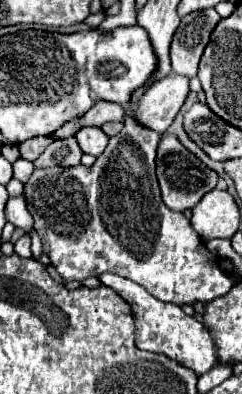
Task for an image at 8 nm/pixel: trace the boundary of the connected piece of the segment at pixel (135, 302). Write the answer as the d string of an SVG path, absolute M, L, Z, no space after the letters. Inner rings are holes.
M104 272L102 276L98 276L98 280L104 286L112 288L118 296L122 296L130 304L130 310L132 310L132 316L136 322L136 348L146 350L146 352L164 354L170 360L196 372L196 376L202 376L208 370L212 370L212 366L216 364L214 342L208 330L196 318L184 314L184 310L178 308L176 304L166 304L162 300L156 300L142 286L138 286L132 280L126 280L122 276Z

